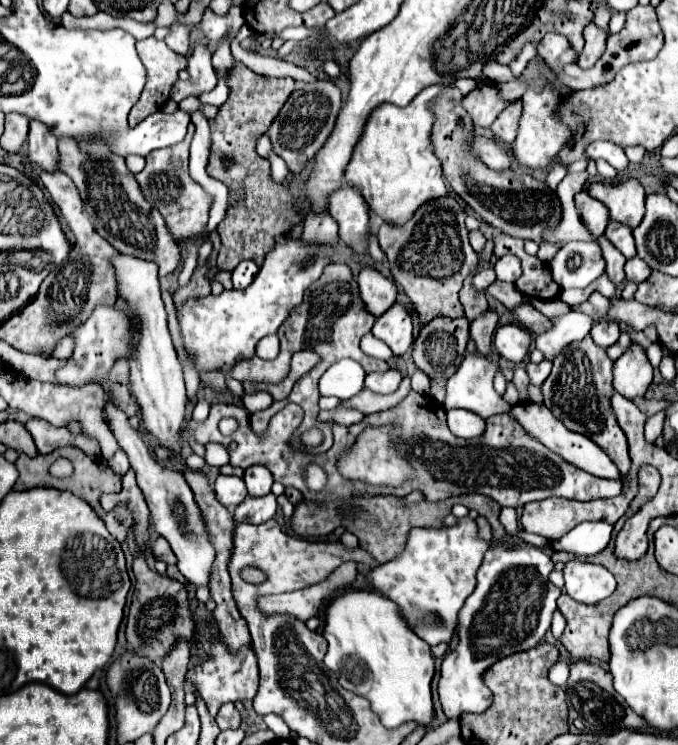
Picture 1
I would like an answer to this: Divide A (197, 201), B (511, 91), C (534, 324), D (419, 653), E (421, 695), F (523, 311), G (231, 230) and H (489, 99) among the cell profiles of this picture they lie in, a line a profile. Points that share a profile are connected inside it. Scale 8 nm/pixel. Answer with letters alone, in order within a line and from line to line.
A
B
C F
D E
G
H

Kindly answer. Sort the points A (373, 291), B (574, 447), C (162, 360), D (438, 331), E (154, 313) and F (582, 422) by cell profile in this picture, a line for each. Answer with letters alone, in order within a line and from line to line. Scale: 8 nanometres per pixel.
A
B
C E
D
F

